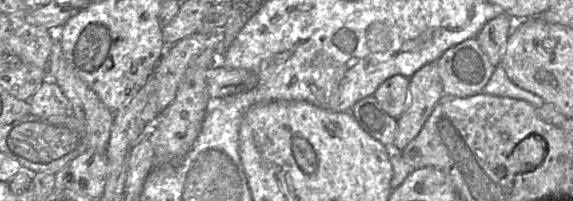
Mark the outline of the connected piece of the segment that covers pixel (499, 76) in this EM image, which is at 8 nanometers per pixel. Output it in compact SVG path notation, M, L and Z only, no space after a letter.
M501 64L495 67L490 80L480 93L523 100L536 108L546 103L540 96L520 88L511 81Z

